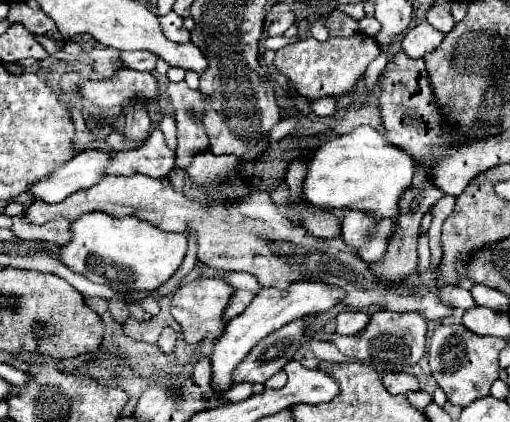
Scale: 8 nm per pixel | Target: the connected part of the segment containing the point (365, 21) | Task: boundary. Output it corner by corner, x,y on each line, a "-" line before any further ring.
365,16
359,22
359,31
370,36
375,37
381,29
380,23
374,16

